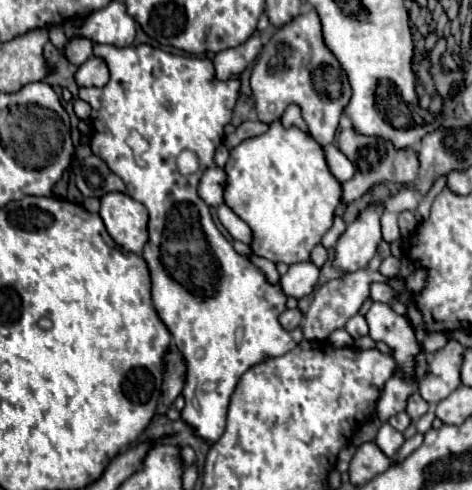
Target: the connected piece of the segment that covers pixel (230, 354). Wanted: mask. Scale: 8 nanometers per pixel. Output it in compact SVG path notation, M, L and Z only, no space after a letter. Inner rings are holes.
M95 44L93 54L107 62L111 80L103 88L79 90L79 98L89 102L93 108L91 150L93 154L101 156L117 176L123 178L127 184L127 194L141 202L149 212L149 242L145 244L143 258L151 272L153 306L173 334L175 344L183 352L187 364L187 380L183 388L185 408L181 410L181 418L195 430L195 436L203 438L211 446L225 430L229 398L241 374L267 358L283 356L303 340L301 328L289 332L279 326L279 314L287 308L287 296L283 294L281 284L271 284L249 258L243 258L233 250L233 244L225 240L225 236L215 228L209 206L197 194L201 172L213 166L213 154L223 140L223 128L231 122L231 112L239 96L239 80L217 80L213 62L209 58L171 54L149 44L125 48ZM133 130L139 130L151 142L151 148L149 142ZM181 150L191 150L199 156L199 172L183 176L177 170L177 156ZM143 153L147 166L137 166L135 162L141 162ZM199 248L201 266L193 266L191 256L197 256Z

